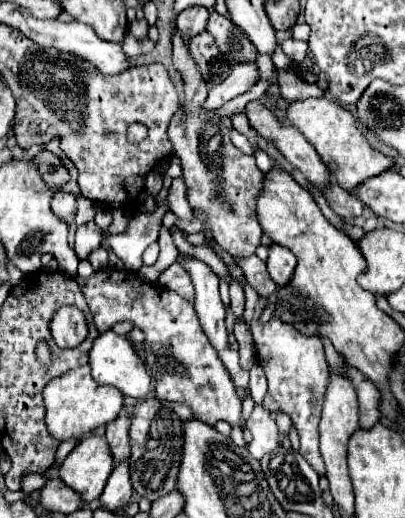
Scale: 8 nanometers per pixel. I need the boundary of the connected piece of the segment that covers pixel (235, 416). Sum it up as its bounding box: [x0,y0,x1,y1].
[82,271,240,425]

